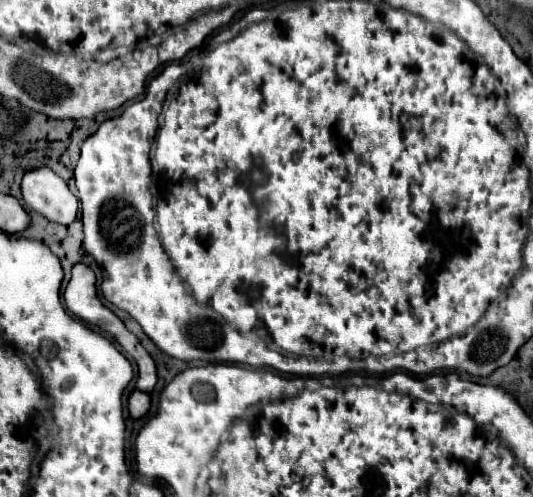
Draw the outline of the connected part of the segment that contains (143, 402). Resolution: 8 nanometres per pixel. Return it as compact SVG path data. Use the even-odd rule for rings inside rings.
M139 390L131 392L131 396L129 396L129 400L127 400L127 408L129 408L129 416L131 416L131 418L141 418L141 416L145 416L145 414L149 412L149 406L151 406L149 394L139 392Z

